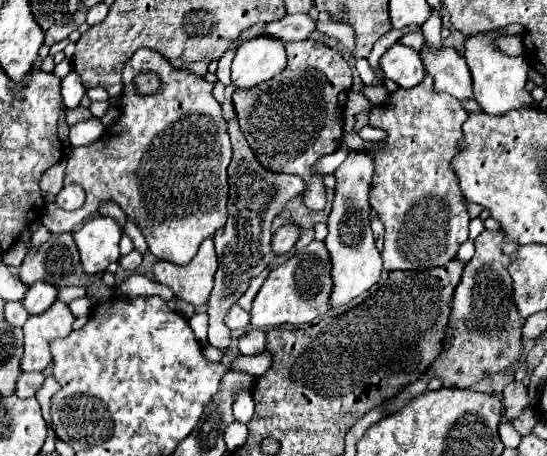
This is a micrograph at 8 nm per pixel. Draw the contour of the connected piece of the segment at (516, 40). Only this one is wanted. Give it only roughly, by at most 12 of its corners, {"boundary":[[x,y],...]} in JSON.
{"boundary":[[500,36],[496,48],[508,56],[524,52],[522,36]]}

